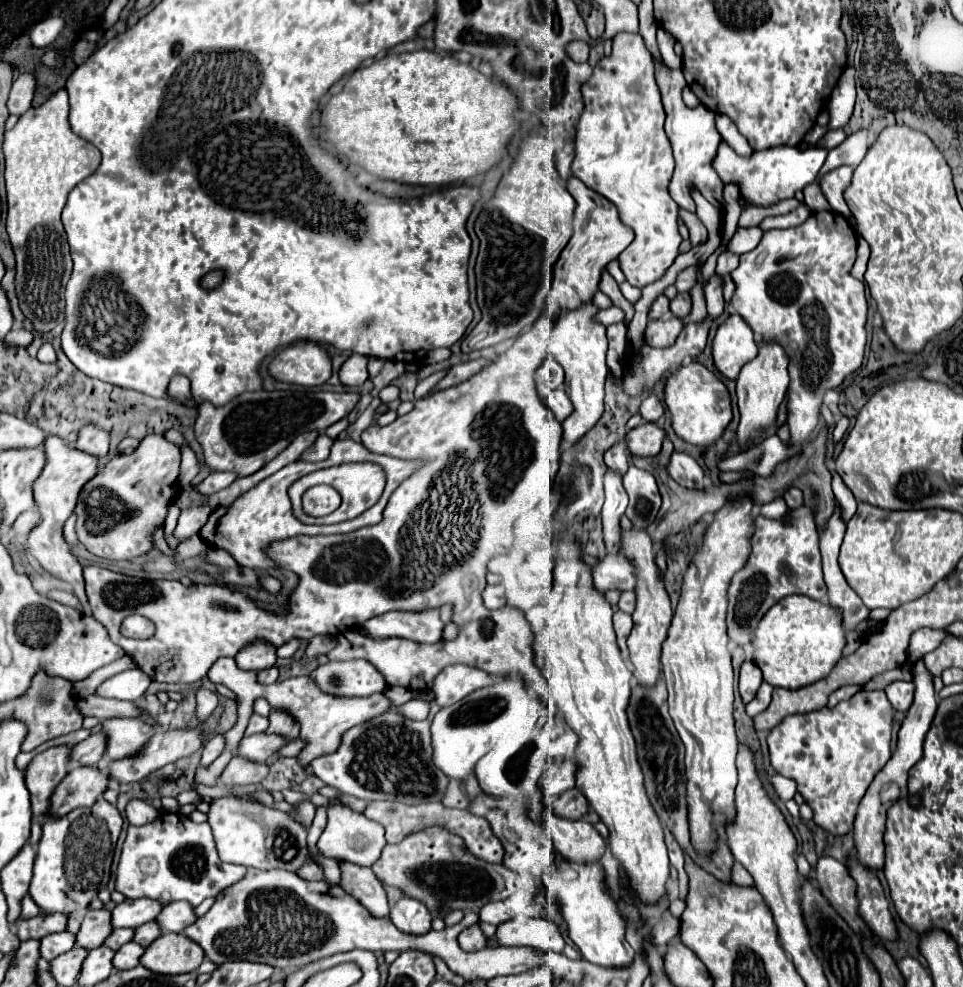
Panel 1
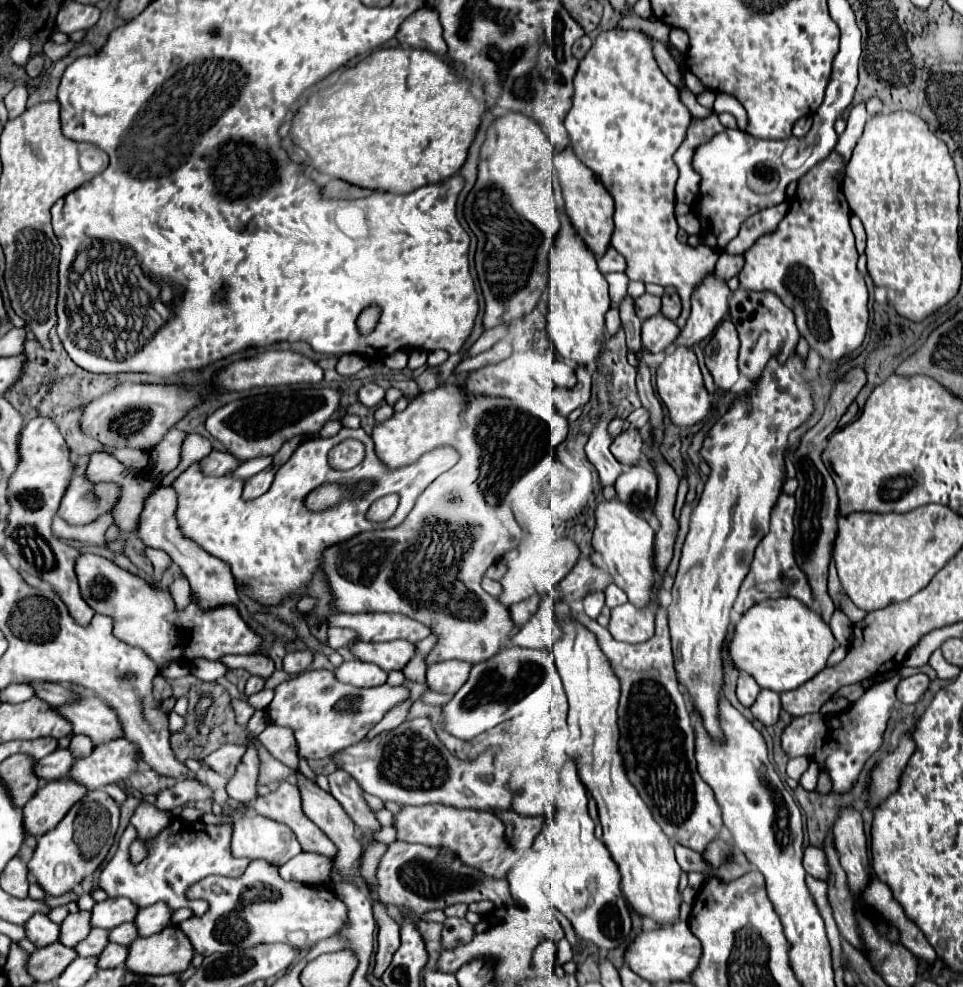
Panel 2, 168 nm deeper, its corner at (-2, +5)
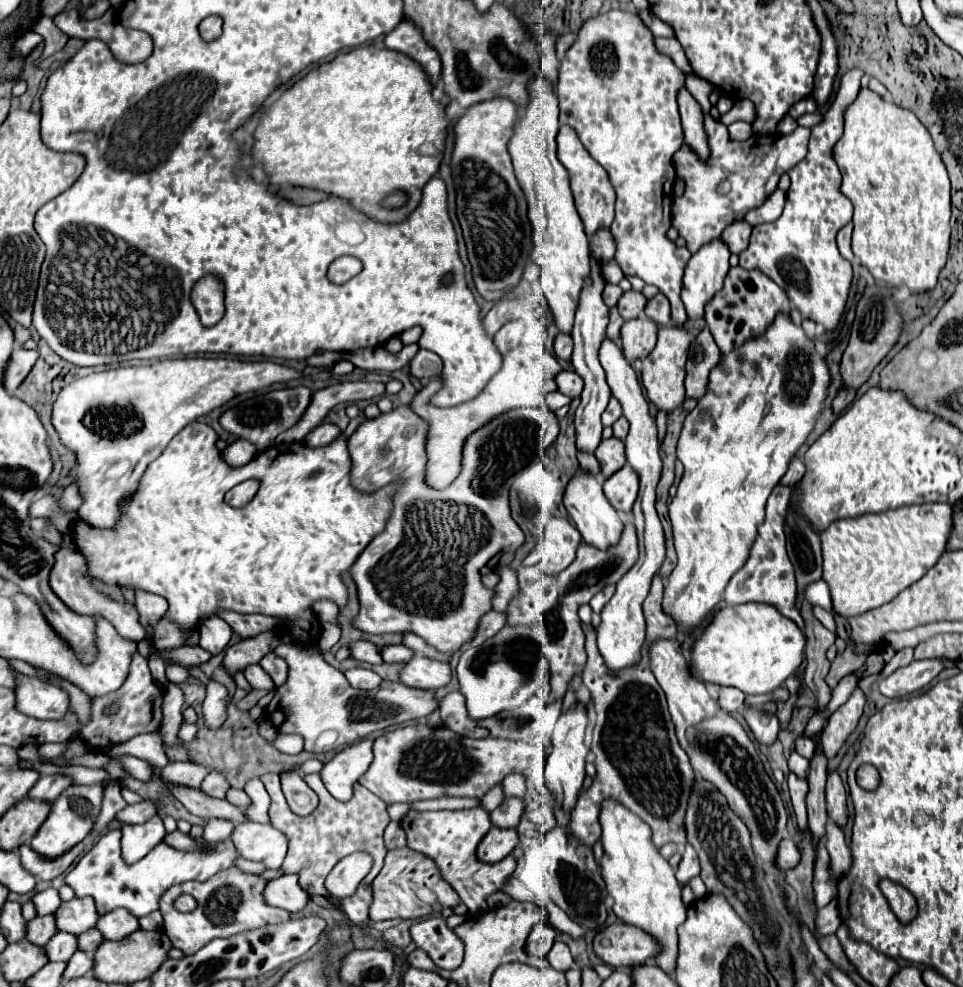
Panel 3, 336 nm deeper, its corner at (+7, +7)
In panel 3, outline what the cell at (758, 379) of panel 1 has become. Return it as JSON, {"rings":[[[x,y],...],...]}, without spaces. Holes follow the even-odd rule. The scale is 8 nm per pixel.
{"rings":[[[738,265],[728,271],[724,287],[708,301],[704,309],[704,321],[714,341],[718,343],[720,351],[726,355],[730,353],[730,349],[742,345],[746,337],[756,337],[758,333],[764,333],[766,325],[770,325],[770,321],[774,321],[778,313],[788,313],[788,311],[790,311],[790,305],[784,289],[780,289],[762,271],[758,269],[748,271]]]}

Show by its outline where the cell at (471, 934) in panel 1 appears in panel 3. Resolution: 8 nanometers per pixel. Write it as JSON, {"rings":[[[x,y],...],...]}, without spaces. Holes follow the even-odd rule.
{"rings":[[[444,917],[418,921],[410,927],[410,937],[416,947],[424,949],[430,959],[442,969],[456,969],[462,963],[464,945],[458,935],[446,925]]]}

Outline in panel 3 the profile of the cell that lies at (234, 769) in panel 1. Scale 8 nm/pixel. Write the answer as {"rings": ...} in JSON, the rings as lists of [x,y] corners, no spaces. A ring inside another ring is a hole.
{"rings":[[[142,801],[138,805],[128,805],[126,809],[116,813],[116,821],[122,825],[138,825],[156,815],[156,805],[152,801]]]}

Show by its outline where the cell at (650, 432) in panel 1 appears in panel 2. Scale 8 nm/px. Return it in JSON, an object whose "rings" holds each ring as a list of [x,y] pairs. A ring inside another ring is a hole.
{"rings":[[[629,427],[627,431],[623,431],[611,443],[611,453],[623,465],[635,465],[635,463],[639,463],[641,455],[643,455],[641,451],[643,451],[643,435],[635,427]]]}

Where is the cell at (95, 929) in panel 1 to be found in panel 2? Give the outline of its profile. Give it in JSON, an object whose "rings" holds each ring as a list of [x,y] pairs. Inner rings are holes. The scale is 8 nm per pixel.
{"rings":[[[79,911],[67,915],[67,919],[61,923],[63,927],[63,939],[59,939],[67,947],[75,947],[79,941],[83,941],[91,933],[91,911]]]}

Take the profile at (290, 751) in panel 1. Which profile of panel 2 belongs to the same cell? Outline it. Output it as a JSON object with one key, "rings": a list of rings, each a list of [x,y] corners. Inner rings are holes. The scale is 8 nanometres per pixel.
{"rings":[[[249,743],[247,753],[243,755],[235,775],[227,783],[227,795],[235,801],[255,801],[257,795],[257,777],[259,777],[259,751],[257,743]]]}

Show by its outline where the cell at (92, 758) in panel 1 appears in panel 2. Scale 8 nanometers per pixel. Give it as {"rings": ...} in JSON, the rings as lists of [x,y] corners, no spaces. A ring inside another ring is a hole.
{"rings":[[[69,747],[57,749],[51,755],[43,757],[35,765],[35,773],[43,781],[53,781],[53,779],[63,779],[71,771],[71,767],[77,763],[77,757],[71,753]]]}

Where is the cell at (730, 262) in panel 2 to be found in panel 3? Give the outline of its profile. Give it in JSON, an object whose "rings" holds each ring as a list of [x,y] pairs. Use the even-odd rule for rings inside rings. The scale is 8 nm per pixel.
{"rings":[[[740,219],[724,229],[722,239],[730,245],[732,253],[742,253],[742,249],[746,249],[746,245],[748,245],[750,233],[752,233],[752,225],[746,223],[744,219]]]}

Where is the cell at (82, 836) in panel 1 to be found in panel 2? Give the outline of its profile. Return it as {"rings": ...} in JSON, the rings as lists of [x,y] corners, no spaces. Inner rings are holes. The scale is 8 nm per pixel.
{"rings":[[[91,791],[79,803],[75,803],[63,821],[39,837],[37,849],[27,863],[29,873],[37,879],[39,887],[51,895],[59,897],[71,893],[73,887],[81,885],[81,881],[93,875],[103,859],[107,857],[115,833],[119,827],[119,803],[113,801],[105,791]]]}

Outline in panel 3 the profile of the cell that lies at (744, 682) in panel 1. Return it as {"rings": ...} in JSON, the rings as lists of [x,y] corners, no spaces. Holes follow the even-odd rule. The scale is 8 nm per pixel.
{"rings":[[[720,687],[718,705],[720,705],[726,713],[736,713],[736,711],[744,705],[744,695],[742,695],[742,691],[738,691],[738,689],[734,689],[734,687]]]}

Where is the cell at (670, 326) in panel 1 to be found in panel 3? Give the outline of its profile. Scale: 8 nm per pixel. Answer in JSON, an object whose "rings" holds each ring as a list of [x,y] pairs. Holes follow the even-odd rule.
{"rings":[[[646,317],[632,319],[622,325],[620,337],[626,359],[644,359],[656,345],[656,325]]]}

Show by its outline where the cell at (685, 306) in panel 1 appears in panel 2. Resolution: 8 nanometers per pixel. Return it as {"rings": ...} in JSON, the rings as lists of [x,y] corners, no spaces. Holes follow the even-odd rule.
{"rings":[[[671,293],[671,295],[663,295],[663,309],[661,313],[669,319],[677,319],[679,313],[681,313],[681,299],[677,293]]]}

